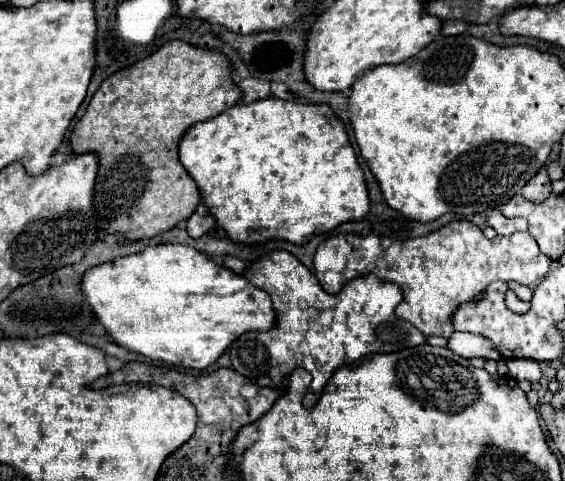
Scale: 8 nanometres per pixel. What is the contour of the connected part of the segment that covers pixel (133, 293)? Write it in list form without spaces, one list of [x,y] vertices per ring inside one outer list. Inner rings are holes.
[[[183,244],[149,246],[139,254],[117,258],[113,264],[107,262],[95,266],[83,276],[81,290],[99,322],[119,346],[151,360],[161,360],[183,368],[203,370],[211,366],[231,342],[245,334],[245,330],[271,330],[271,326],[275,326],[275,308],[273,302],[269,302],[267,292],[217,264],[207,254]]]

